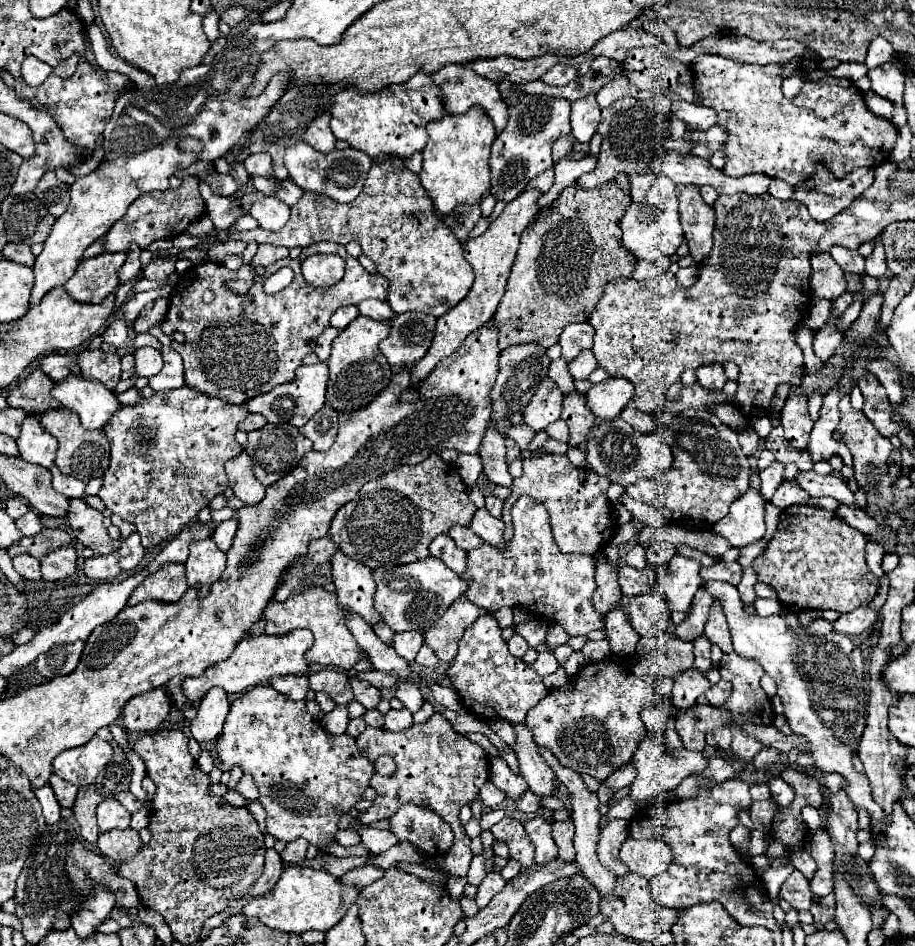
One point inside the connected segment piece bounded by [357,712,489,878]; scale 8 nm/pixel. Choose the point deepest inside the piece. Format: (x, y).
(437, 768)

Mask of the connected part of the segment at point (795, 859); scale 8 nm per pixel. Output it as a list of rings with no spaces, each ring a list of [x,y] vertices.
[[[804,849],[799,850],[799,852],[791,852],[791,864],[801,872],[801,874],[805,874],[805,878],[807,880],[811,880],[813,878],[813,874],[815,874],[815,860],[809,856],[809,853]]]

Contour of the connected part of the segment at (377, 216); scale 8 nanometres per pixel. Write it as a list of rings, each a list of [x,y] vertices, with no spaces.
[[[389,160],[371,166],[361,194],[351,204],[339,204],[323,194],[303,192],[299,202],[291,208],[287,226],[279,232],[265,232],[263,228],[251,232],[213,228],[205,236],[179,234],[173,238],[173,246],[189,250],[211,238],[219,242],[241,240],[245,244],[257,242],[283,248],[305,248],[323,240],[337,244],[359,242],[363,254],[375,262],[377,272],[389,280],[387,304],[395,314],[415,310],[439,318],[467,296],[475,280],[473,268],[465,260],[463,244],[455,240],[455,234],[435,214],[431,198],[421,188],[419,176],[407,168],[393,170]]]

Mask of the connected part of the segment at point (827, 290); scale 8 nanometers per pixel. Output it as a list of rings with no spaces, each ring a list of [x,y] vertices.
[[[813,252],[811,254],[811,276],[809,286],[817,298],[835,300],[845,294],[845,272],[831,258],[829,252]]]

